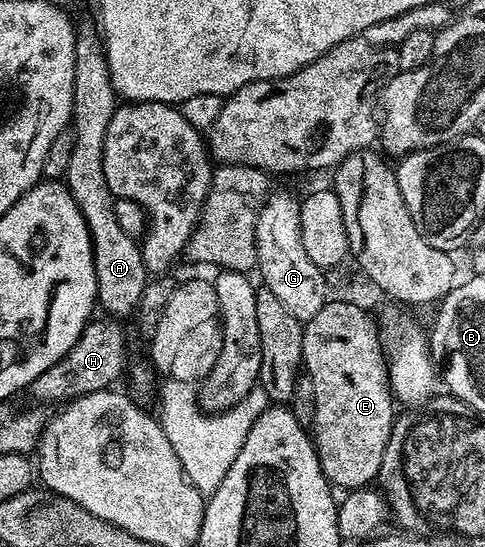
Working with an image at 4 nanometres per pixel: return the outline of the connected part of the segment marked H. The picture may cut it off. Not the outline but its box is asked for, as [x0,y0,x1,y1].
[27,318,126,406]

